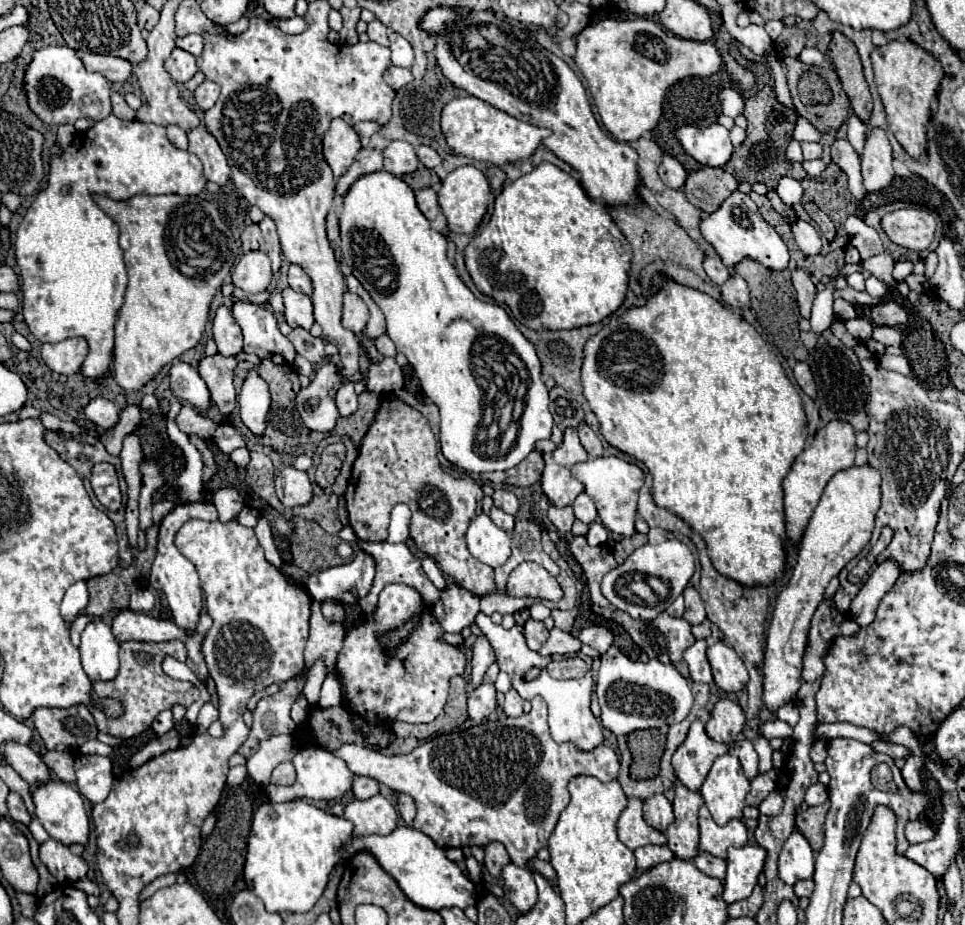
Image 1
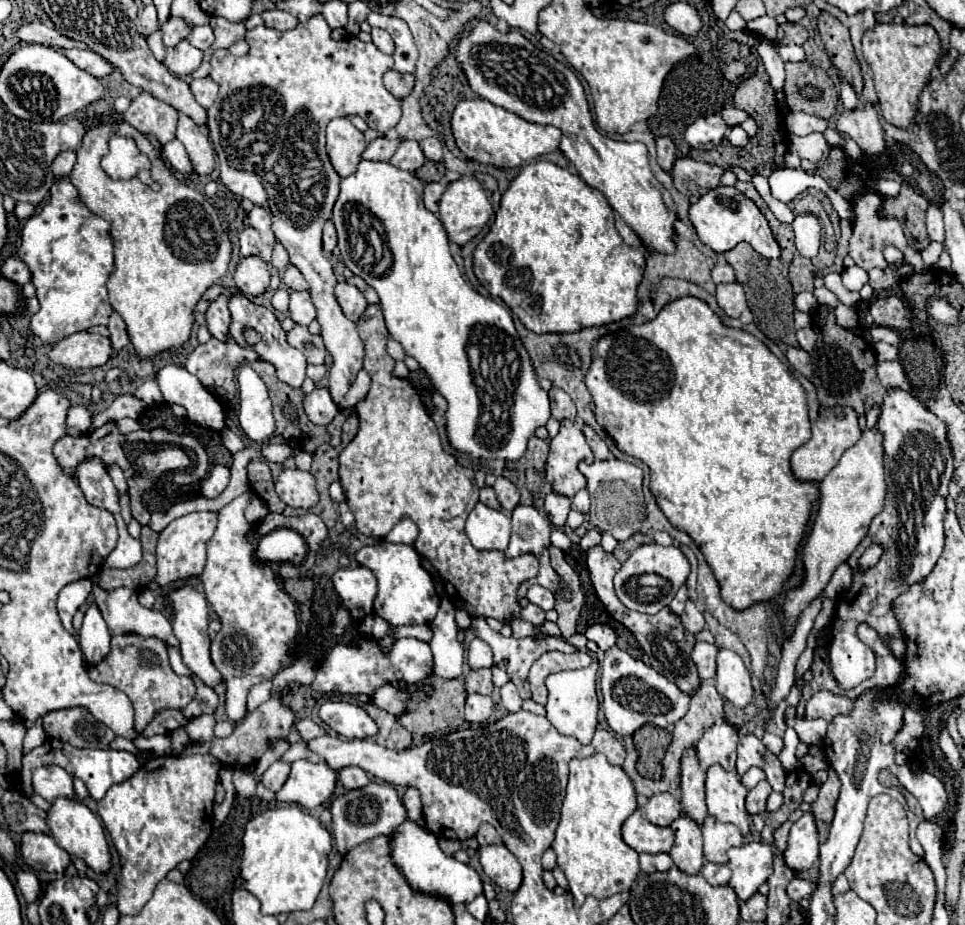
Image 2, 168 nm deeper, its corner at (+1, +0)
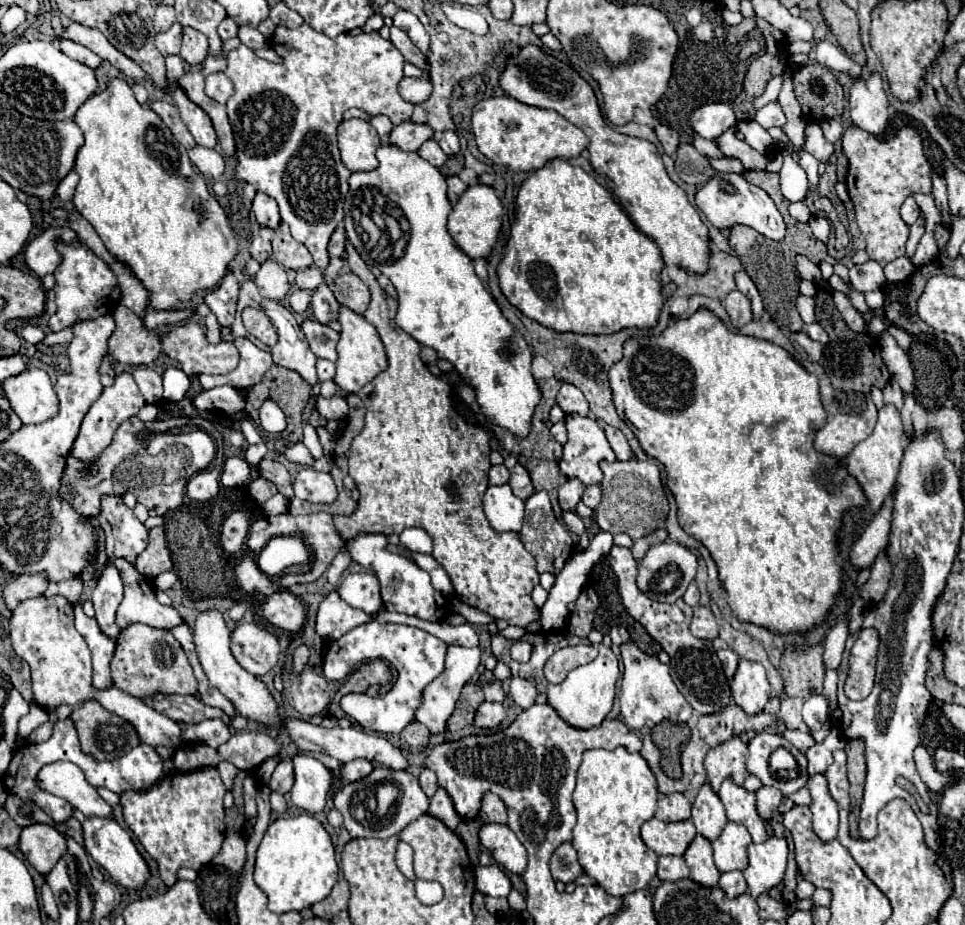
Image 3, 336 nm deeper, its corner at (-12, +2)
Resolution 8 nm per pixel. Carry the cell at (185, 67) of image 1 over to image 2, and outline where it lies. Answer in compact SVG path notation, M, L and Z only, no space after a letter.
M182 39L178 45L166 49L164 65L178 77L190 77L202 63L202 51L190 45L188 39Z

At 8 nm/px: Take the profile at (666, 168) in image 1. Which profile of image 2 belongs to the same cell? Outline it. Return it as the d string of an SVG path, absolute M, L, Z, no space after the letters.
M658 137L656 139L656 151L658 151L658 165L664 169L664 171L672 171L672 165L674 165L674 159L676 159L676 147L672 143L672 139L668 137Z

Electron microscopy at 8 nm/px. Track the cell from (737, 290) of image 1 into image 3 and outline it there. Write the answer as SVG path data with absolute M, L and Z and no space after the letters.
M731 291L725 299L725 309L731 317L733 327L743 327L753 319L751 313L751 299L747 299L741 291Z

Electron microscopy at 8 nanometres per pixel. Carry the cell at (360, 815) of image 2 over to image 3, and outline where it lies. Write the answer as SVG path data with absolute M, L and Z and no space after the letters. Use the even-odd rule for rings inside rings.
M375 767L371 775L367 775L361 781L349 783L343 789L339 789L333 797L335 809L343 815L345 819L345 829L349 831L349 835L353 839L359 837L379 837L379 839L387 839L391 835L397 835L405 825L409 825L411 821L415 821L417 817L421 817L423 813L427 813L429 807L429 799L423 793L423 789L419 787L417 777L413 777L407 771L393 771L387 767ZM379 783L395 783L399 789L399 797L397 801L387 809L385 815L377 815L377 803L375 803L375 787Z

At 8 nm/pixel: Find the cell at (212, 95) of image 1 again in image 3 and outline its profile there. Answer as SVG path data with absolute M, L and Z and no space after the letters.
M213 73L205 79L205 93L217 103L227 103L227 99L233 95L233 83L229 77L225 77L225 73Z

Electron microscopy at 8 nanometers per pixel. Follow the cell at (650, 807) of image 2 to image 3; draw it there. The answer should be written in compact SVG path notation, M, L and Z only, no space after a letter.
M671 793L661 795L655 817L661 821L685 821L691 819L691 801L685 795Z

